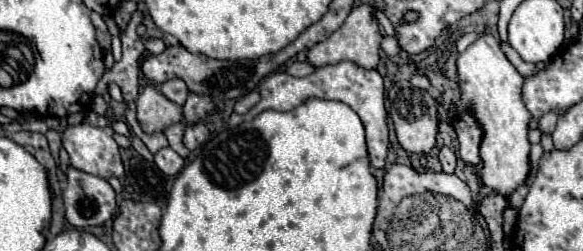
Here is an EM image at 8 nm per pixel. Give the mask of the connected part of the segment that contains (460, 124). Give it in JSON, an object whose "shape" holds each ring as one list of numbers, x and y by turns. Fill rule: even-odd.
{"shape":[[459,113,459,117,453,121,455,133,459,137,459,159,469,165,479,165,479,143,481,143,481,129,475,123,475,117,471,113]]}

